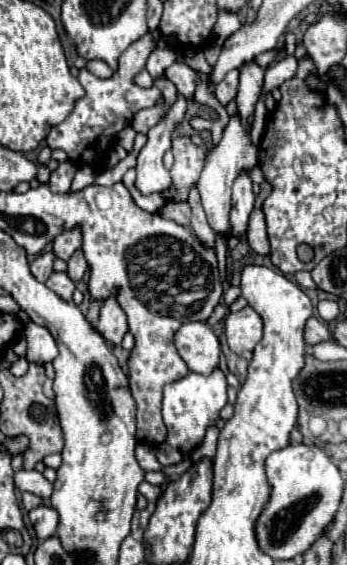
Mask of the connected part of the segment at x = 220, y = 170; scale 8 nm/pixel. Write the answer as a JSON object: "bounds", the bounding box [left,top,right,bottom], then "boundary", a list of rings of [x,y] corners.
{"bounds":[198,113,258,235],"boundary":[[[234,113],[224,129],[220,143],[208,153],[204,171],[198,179],[202,207],[206,211],[210,227],[216,233],[226,235],[230,229],[228,213],[230,213],[230,201],[232,201],[232,185],[234,185],[234,179],[238,177],[238,171],[248,171],[256,165],[258,165],[258,147],[250,141],[250,127],[246,127],[246,123],[242,123],[242,117],[238,113]]]}

